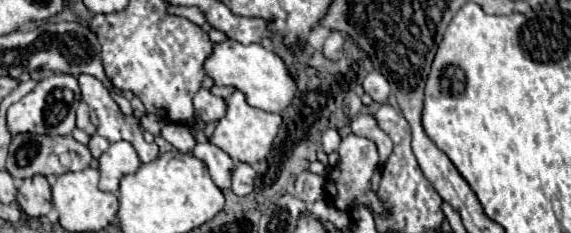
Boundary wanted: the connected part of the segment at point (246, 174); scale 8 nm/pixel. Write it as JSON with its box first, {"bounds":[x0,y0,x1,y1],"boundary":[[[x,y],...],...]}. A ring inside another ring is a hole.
{"bounds":[231,163,255,195],"boundary":[[[239,163],[239,167],[231,171],[231,191],[235,195],[249,195],[253,181],[255,181],[255,171],[247,163]]]}

